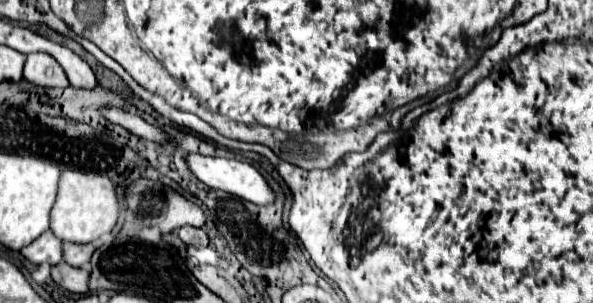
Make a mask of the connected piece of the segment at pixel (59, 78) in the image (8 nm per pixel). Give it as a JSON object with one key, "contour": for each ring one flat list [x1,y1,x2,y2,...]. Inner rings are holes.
{"contour":[[30,53,24,65,24,79,42,87,68,87,68,77,52,55]]}

